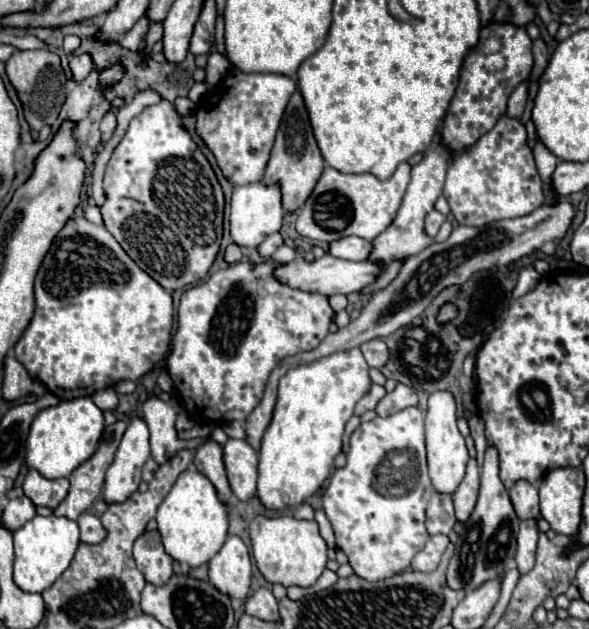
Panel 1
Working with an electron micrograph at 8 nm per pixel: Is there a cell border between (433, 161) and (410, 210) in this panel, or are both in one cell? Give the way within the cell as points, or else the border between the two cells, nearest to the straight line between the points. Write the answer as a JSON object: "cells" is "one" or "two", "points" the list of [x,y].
{"cells":"one","points":[[408,209]]}

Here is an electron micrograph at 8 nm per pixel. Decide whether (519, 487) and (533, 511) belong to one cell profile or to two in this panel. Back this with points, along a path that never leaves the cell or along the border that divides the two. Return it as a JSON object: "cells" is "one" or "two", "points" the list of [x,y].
{"cells":"one","points":[[529,514]]}

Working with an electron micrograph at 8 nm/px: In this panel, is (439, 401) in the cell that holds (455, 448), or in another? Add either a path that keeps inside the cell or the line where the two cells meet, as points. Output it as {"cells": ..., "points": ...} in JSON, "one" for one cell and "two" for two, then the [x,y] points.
{"cells":"one","points":[[450,445]]}

